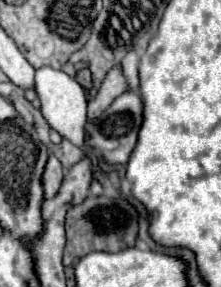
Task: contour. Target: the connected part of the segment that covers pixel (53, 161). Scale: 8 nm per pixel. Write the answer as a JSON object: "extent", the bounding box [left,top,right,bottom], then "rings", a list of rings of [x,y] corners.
{"extent":[42,155,64,199],"rings":[[[50,155],[48,163],[46,163],[44,179],[42,179],[44,197],[46,197],[46,199],[52,199],[52,197],[58,193],[60,183],[62,183],[62,177],[64,177],[64,175],[62,175],[62,165],[60,165],[60,161],[58,161],[54,155]]]}

